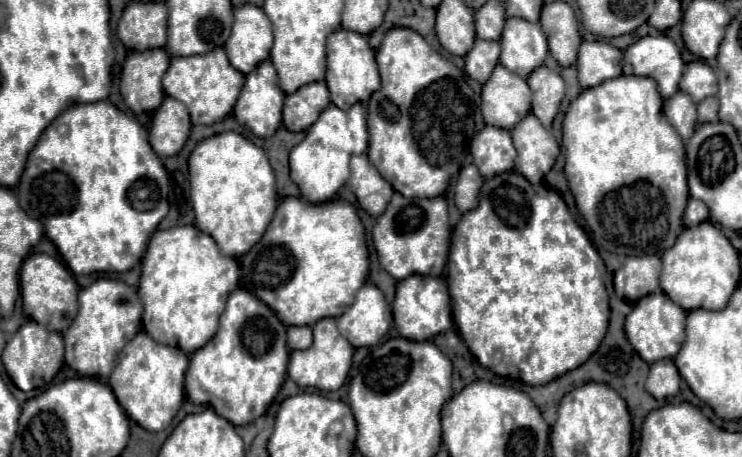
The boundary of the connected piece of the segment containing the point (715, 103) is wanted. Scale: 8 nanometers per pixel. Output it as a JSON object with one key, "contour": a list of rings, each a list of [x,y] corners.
{"contour":[[[715,96],[705,98],[703,102],[697,104],[697,112],[699,112],[699,122],[715,122],[717,120],[717,112],[719,112],[719,100]]]}

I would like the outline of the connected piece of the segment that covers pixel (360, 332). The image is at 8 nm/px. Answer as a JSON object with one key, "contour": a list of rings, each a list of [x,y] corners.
{"contour":[[[371,282],[359,290],[355,302],[337,318],[339,332],[353,348],[375,346],[387,334],[391,322],[389,304],[383,292]]]}

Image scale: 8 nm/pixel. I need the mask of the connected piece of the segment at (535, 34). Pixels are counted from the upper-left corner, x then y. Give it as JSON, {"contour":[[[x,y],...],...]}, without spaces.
{"contour":[[[507,18],[499,42],[499,62],[521,78],[527,78],[537,66],[543,64],[547,56],[547,40],[537,22]]]}

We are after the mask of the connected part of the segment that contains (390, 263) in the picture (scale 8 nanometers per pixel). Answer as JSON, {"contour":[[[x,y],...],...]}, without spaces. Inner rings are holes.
{"contour":[[[395,192],[387,204],[387,210],[377,218],[373,226],[373,244],[379,254],[379,262],[395,280],[403,280],[411,274],[441,276],[447,262],[449,238],[451,226],[447,216],[447,202],[443,196],[405,198]]]}

